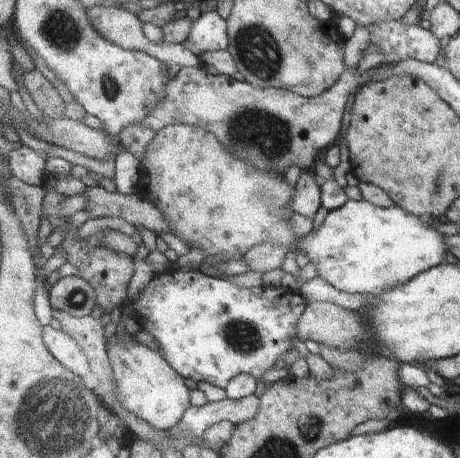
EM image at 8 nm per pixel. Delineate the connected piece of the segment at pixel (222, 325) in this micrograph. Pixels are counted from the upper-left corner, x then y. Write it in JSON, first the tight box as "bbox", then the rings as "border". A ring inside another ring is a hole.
{"bbox":[130,269,308,390],"border":[[[173,269],[155,275],[144,291],[133,297],[130,303],[140,325],[160,342],[162,355],[182,377],[198,383],[206,381],[224,390],[237,375],[253,375],[260,380],[280,357],[287,359],[293,347],[292,339],[298,336],[298,322],[308,305],[302,294],[295,294],[283,286],[245,288],[218,275],[208,276],[198,270],[182,272]]]}

